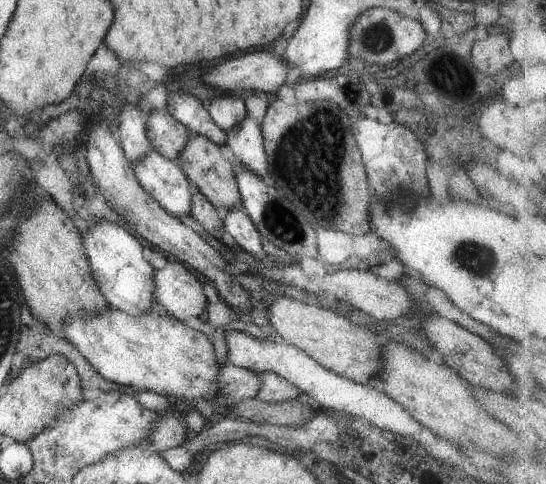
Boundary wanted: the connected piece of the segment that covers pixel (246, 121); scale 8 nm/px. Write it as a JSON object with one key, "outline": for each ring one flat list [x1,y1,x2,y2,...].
{"outline":[[249,114,231,126,226,134,226,145,229,146,234,157,234,164,251,170,253,174,264,177,267,170,267,159,263,150,260,126,253,122]]}

